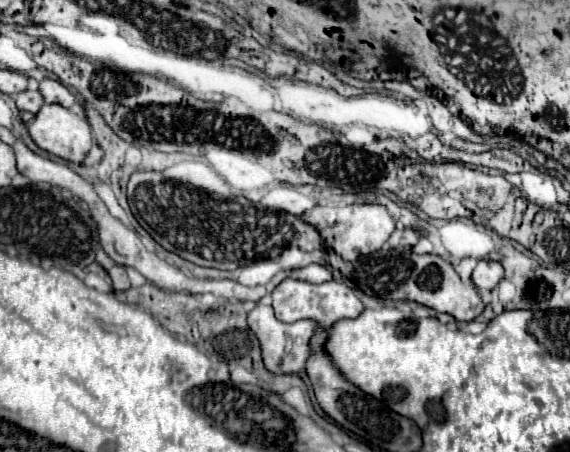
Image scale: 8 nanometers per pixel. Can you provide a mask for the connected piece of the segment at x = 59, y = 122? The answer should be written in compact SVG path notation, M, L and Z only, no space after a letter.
M44 104L44 108L40 108L40 112L34 114L34 118L28 126L28 132L38 148L42 148L58 158L64 158L68 162L82 164L86 158L86 152L92 148L92 132L90 132L88 122L60 104Z

